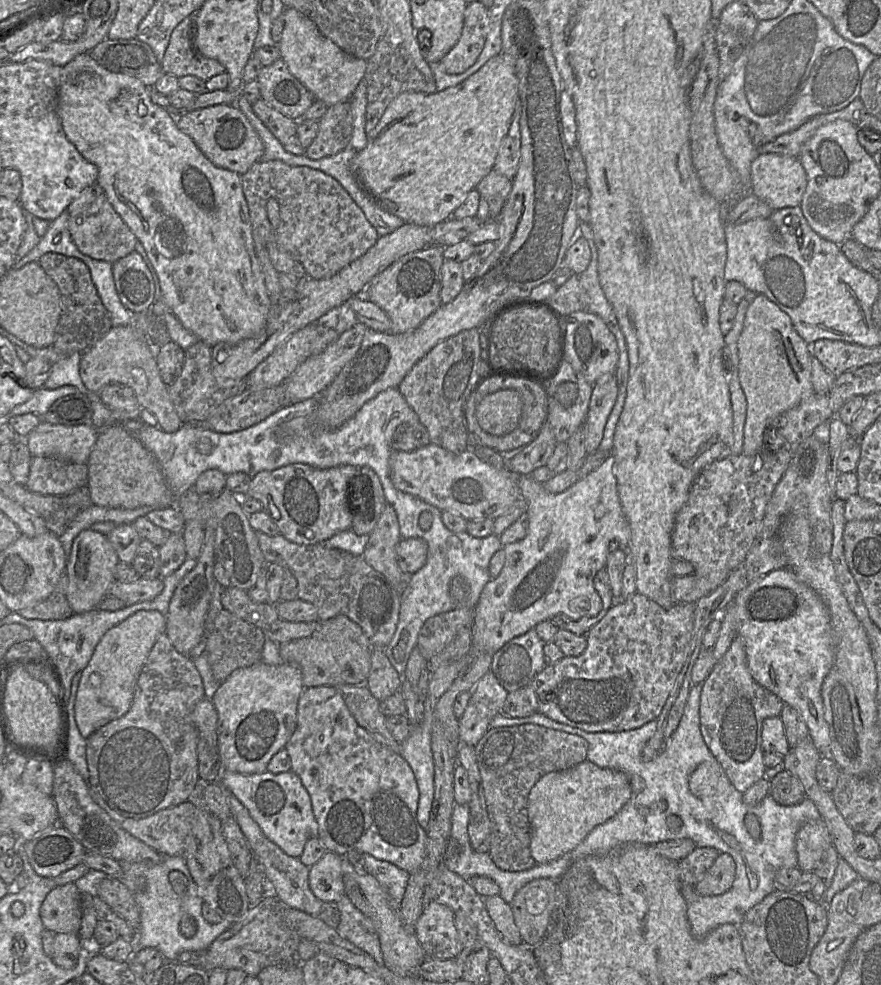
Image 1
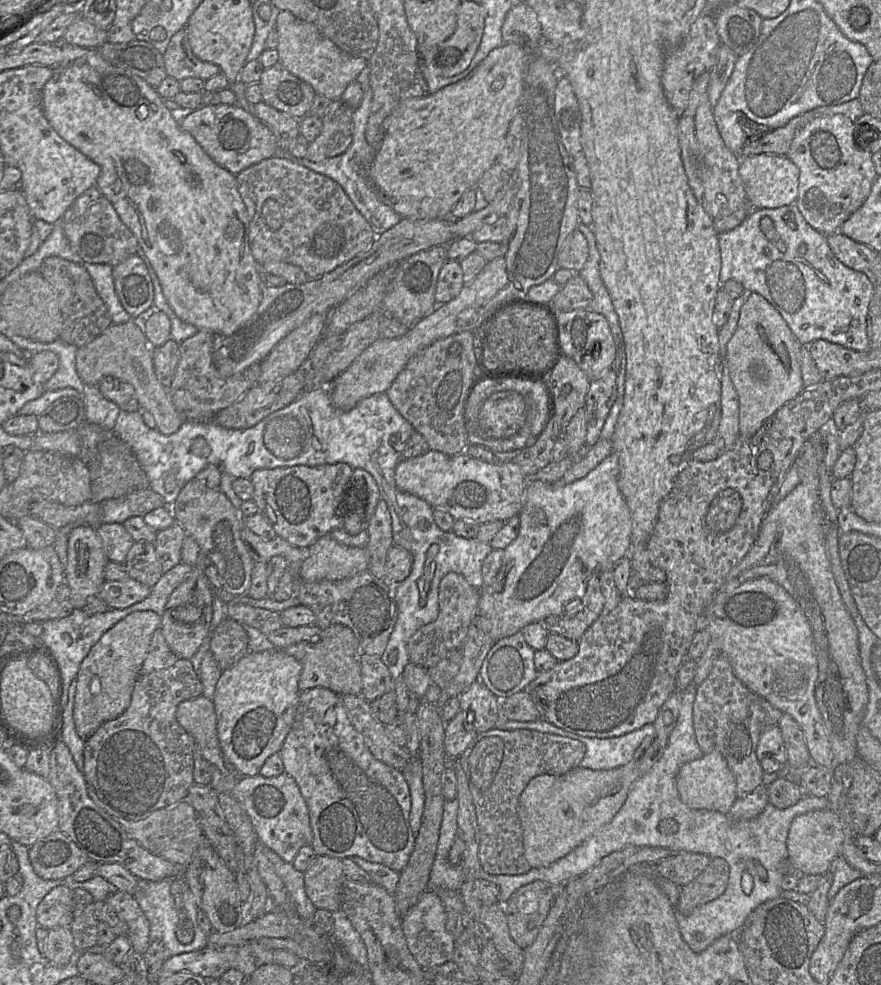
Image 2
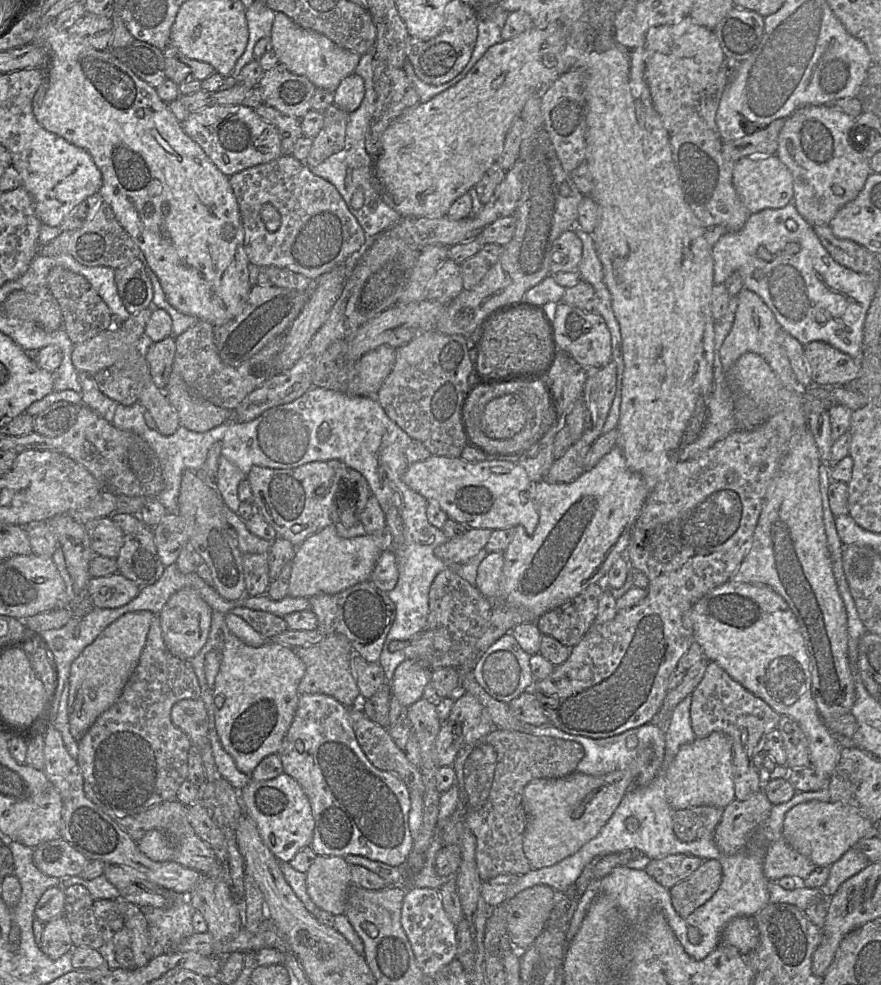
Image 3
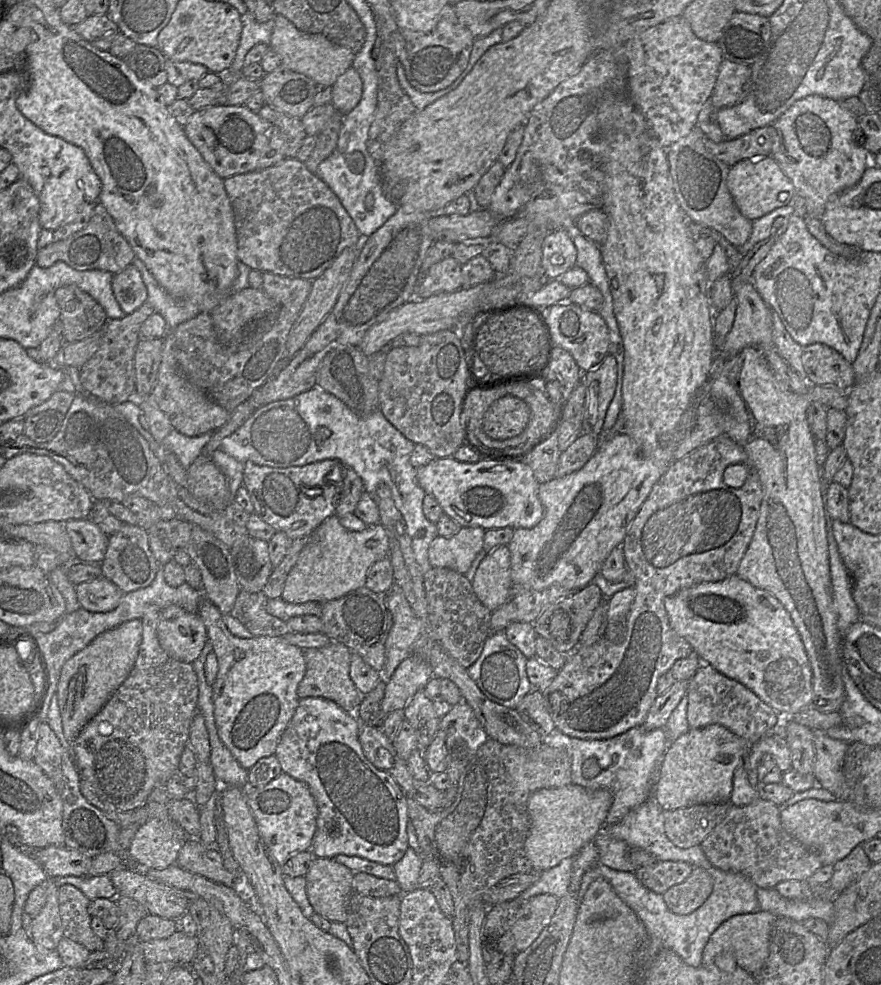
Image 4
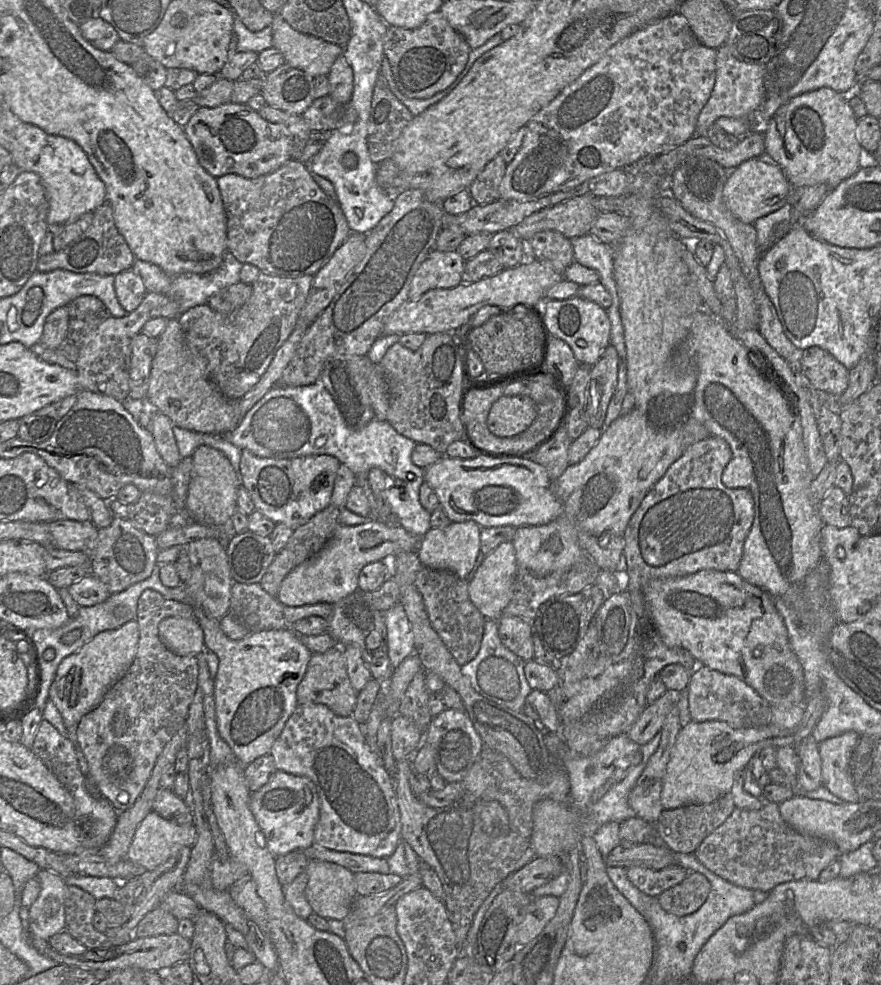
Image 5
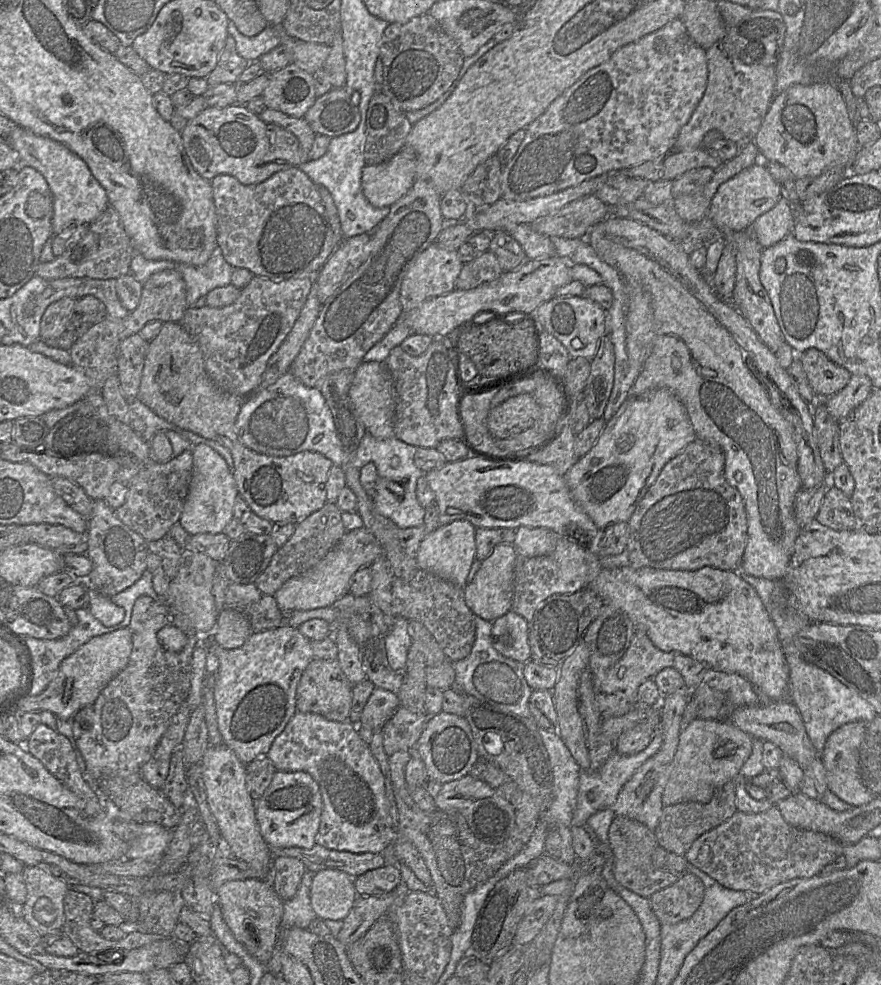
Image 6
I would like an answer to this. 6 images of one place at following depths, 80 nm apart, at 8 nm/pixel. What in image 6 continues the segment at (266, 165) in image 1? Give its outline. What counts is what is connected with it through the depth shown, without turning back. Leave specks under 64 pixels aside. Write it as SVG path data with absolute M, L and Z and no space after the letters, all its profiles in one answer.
M300 166L278 171L267 180L252 185L244 185L231 175L220 174L211 180L211 185L217 215L218 247L233 268L244 268L254 276L272 281L314 277L337 248L337 237L331 227L318 186Z

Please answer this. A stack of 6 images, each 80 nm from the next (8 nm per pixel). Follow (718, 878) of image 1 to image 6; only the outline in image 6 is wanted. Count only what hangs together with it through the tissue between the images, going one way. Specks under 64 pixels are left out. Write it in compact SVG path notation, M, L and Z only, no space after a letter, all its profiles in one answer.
M685 873L671 886L649 897L660 925L674 925L689 919L700 907L705 887L695 875Z

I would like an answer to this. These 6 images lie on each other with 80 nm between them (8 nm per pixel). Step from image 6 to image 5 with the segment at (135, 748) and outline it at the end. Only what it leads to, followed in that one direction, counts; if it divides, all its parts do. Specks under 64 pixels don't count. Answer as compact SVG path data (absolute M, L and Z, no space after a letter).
M154 590L144 591L138 600L137 614L135 620L139 626L139 641L135 658L127 670L127 672L120 678L105 694L101 703L92 711L84 715L75 728L77 742L83 752L83 755L88 765L88 779L91 779L99 789L101 795L105 797L116 811L121 812L127 810L136 802L141 793L143 792L151 773L156 764L157 758L163 751L165 745L172 739L172 737L186 725L189 707L193 701L196 689L198 687L198 662L195 656L178 656L169 651L160 641L158 627L162 620L168 617L182 617L188 619L194 618L194 608L186 606L174 600L166 600L161 594Z

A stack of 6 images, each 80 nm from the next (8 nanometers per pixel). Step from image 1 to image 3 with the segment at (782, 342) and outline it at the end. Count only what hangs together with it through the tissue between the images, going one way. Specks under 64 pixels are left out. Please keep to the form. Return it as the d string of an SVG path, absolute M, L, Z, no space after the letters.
M743 288L737 296L738 307L733 326L725 338L719 353L723 371L727 374L741 355L747 352L754 352L766 360L784 386L797 388L797 379L789 358L778 342L778 333L782 330L782 327L776 320L775 315L755 292Z

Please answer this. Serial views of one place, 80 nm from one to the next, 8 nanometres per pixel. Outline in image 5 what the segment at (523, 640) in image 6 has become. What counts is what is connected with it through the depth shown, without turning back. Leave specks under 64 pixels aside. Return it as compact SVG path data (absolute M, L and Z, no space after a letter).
M502 616L498 619L498 634L503 645L525 662L534 659L531 622L517 616Z

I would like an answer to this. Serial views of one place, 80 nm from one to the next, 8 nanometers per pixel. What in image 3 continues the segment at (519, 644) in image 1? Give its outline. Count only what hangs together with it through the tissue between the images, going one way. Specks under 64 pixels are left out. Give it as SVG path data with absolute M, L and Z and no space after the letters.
M511 632L495 641L475 663L472 674L478 684L495 700L508 704L534 685L530 657Z

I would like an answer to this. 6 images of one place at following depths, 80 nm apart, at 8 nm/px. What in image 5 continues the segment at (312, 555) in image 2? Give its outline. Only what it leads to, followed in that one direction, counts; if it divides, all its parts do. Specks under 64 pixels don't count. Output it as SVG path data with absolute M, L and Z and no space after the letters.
M368 519L357 526L340 523L319 552L285 577L276 598L283 606L298 607L316 603L333 605L358 589L359 574L367 564L389 561L404 552L417 552L419 541L397 523L384 523L377 519Z

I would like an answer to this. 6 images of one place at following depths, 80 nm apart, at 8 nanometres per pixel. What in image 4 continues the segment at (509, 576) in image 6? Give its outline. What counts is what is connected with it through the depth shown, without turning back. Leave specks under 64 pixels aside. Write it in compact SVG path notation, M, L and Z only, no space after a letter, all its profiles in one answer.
M501 545L487 553L475 573L473 590L491 612L499 608L508 597L512 586L510 565L509 548Z

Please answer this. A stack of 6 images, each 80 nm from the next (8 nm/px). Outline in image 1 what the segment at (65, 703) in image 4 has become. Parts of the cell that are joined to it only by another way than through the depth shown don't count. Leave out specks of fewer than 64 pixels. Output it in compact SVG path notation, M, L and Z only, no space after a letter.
M139 610L103 635L89 663L81 671L75 699L75 721L85 739L130 709L142 667L158 636L165 631L166 617L162 613L157 610Z

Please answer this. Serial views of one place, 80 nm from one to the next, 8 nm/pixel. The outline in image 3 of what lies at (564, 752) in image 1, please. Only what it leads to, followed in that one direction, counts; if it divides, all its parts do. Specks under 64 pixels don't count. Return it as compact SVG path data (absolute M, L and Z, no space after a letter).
M494 728L473 744L463 747L453 763L459 797L455 811L440 828L443 846L459 845L463 829L468 827L476 838L476 865L482 882L504 874L527 874L532 870L532 866L523 850L527 822L523 807L524 788L534 779L556 779L574 773L583 756L584 748L574 741L498 728Z

